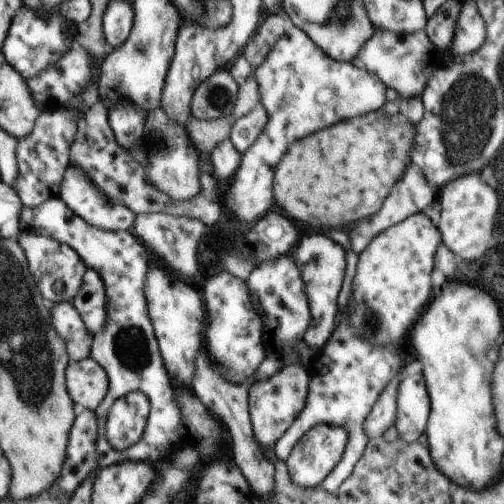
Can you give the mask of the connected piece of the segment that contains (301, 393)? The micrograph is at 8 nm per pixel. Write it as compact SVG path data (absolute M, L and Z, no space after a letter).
M302 362L282 367L273 377L256 380L249 389L249 413L253 431L263 453L272 452L275 442L302 412L308 396L309 374Z

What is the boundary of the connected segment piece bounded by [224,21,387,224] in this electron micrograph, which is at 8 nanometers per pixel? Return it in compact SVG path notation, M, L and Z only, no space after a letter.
M290 21L254 76L259 86L260 105L268 115L267 125L254 144L241 155L238 170L230 182L227 205L224 206L229 210L230 220L242 224L256 222L270 210L274 202L276 167L294 140L348 118L378 111L387 101L387 86L378 77L356 64L330 58Z

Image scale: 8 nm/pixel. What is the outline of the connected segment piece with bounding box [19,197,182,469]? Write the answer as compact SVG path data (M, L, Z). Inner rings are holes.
M52 197L36 208L22 207L20 233L40 234L55 238L71 246L84 261L87 268L100 273L105 284L107 317L102 330L93 336L90 358L107 372L109 389L105 399L94 411L97 416L97 458L99 468L106 468L122 461L156 460L169 455L173 448L179 448L180 410L170 388L170 376L165 369L155 330L147 307L144 285L149 269L150 252L134 236L132 231L98 229L81 219L59 197ZM131 392L143 392L149 400L149 417L140 440L124 450L116 450L106 438L105 422L111 406Z

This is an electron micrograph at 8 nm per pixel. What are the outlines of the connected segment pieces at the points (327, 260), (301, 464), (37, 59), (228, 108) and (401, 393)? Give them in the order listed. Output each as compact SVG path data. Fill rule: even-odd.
M316 234L316 236L302 238L298 248L295 247L292 254L296 266L301 270L311 310L310 326L306 329L303 339L313 350L321 350L334 330L336 312L338 312L337 298L346 272L346 251L333 238Z
M318 423L312 427L291 450L286 460L287 471L291 481L299 487L318 487L323 480L334 470L337 462L342 458L346 443L347 430L332 424Z
M22 6L13 16L1 51L4 52L7 63L25 79L34 78L38 73L54 66L72 48L77 48L76 42L69 39L67 30L62 30L62 27L68 27L74 40L76 26L76 23L69 22L64 15L52 15L47 19L34 9Z
M218 69L210 79L202 81L191 100L191 114L199 119L227 117L234 108L239 84L227 69Z
M422 373L401 381L397 396L395 426L400 438L416 442L426 432L430 412L430 399Z

